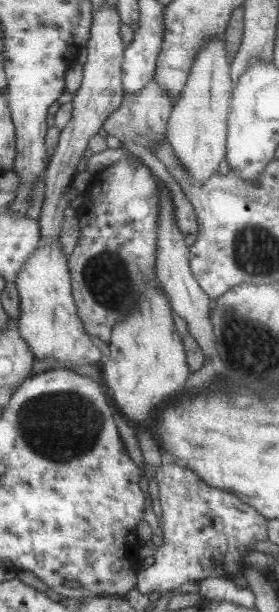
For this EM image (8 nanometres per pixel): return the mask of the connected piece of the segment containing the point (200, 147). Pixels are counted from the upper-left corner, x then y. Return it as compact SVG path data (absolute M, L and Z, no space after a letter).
M221 33L198 52L180 99L173 104L165 136L173 147L174 155L198 185L212 177L227 152L227 119L233 83L230 77L232 60L226 57L224 40L224 33Z

